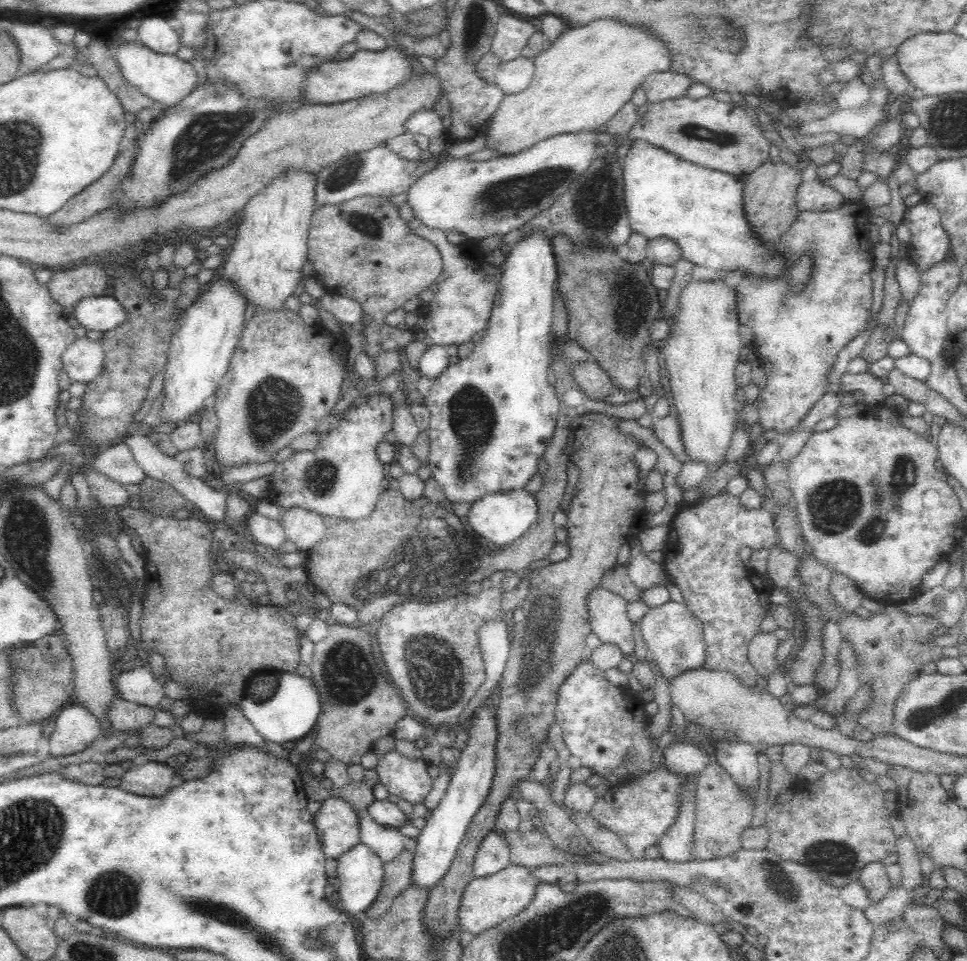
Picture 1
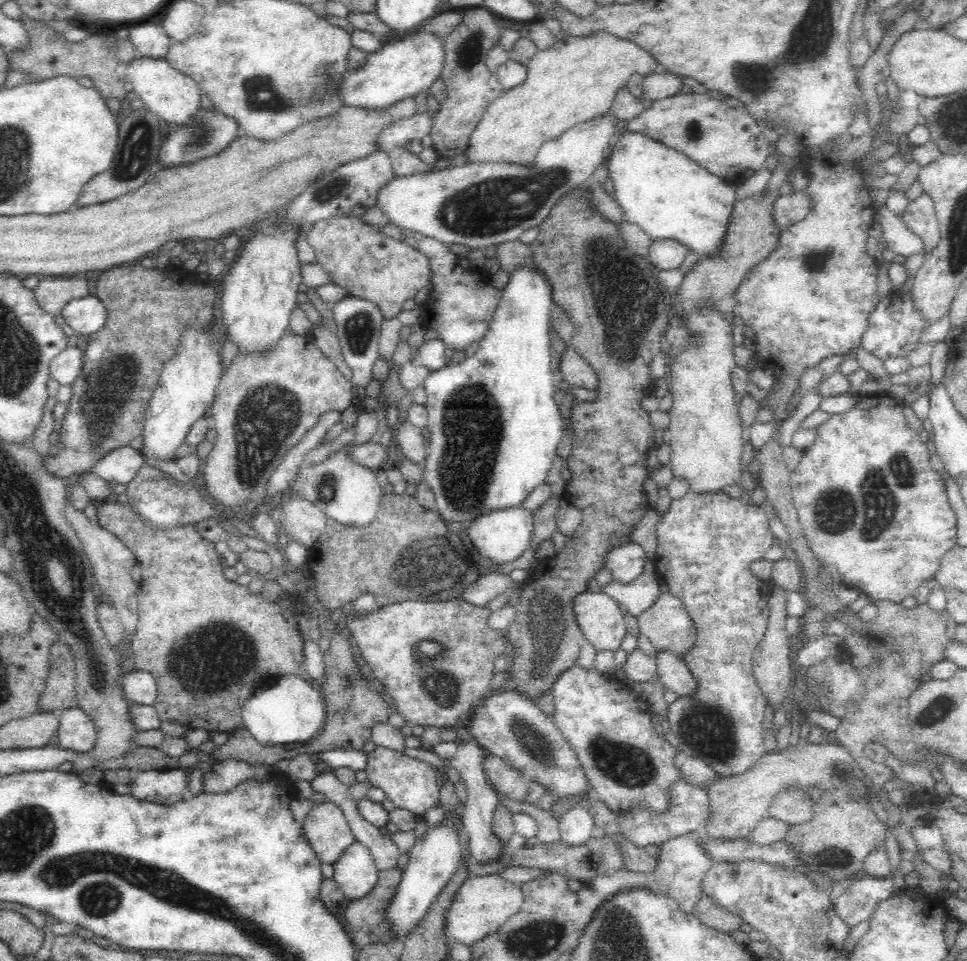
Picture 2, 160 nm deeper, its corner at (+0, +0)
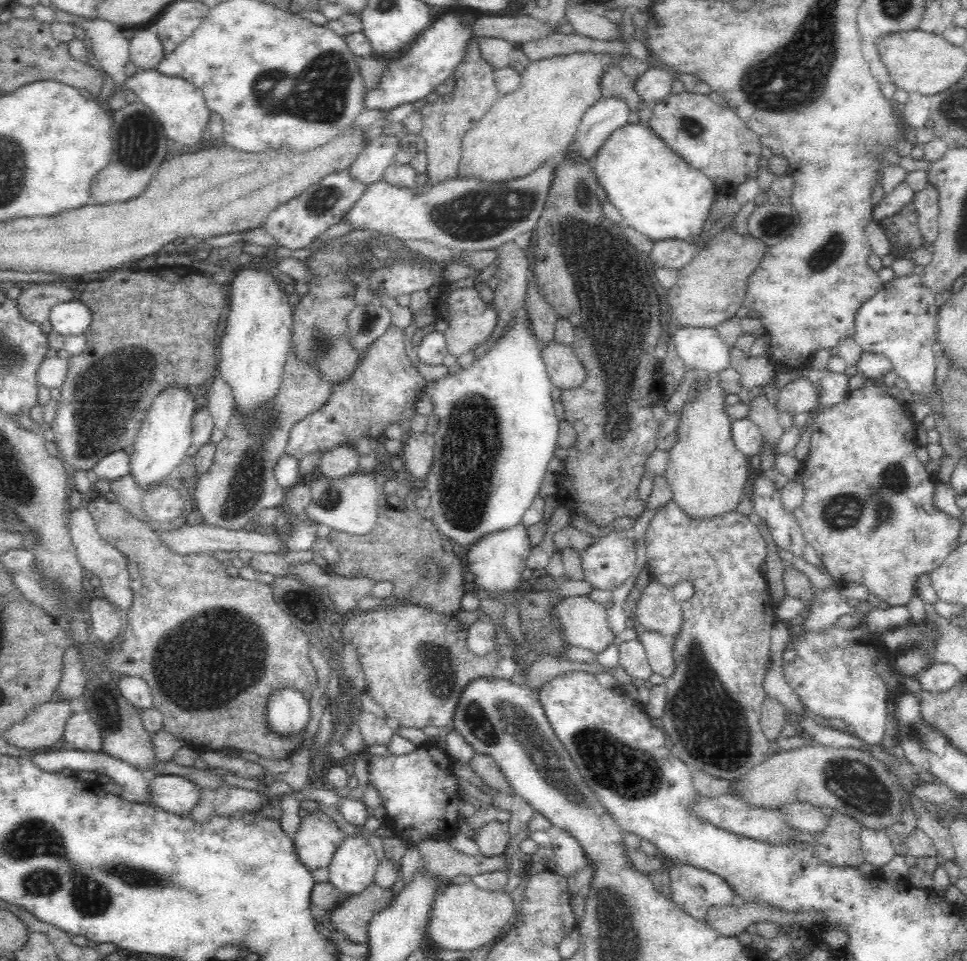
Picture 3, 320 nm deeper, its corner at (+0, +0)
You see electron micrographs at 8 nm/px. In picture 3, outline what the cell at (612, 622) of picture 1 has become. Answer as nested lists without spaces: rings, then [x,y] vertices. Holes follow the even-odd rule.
[[[588,595],[564,597],[546,613],[552,619],[560,619],[559,630],[562,631],[563,640],[572,647],[600,653],[617,642],[606,621],[608,610]]]

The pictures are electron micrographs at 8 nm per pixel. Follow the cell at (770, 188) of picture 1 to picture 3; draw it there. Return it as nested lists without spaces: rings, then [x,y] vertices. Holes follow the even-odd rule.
[[[721,230],[718,236],[698,251],[692,262],[677,274],[677,283],[667,291],[672,307],[671,324],[680,327],[716,328],[743,309],[747,278],[754,272],[769,248],[756,237],[740,236],[732,230]]]

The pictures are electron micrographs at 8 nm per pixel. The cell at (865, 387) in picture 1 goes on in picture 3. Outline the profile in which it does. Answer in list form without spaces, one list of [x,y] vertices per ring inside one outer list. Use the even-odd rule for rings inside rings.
[[[799,376],[780,388],[773,405],[778,414],[786,411],[798,414],[808,413],[816,406],[816,402],[818,402],[818,389],[806,377]]]

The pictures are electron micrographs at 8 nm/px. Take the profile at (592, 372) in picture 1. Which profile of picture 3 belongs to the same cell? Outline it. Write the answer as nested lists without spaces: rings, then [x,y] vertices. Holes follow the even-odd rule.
[[[550,340],[541,346],[541,355],[552,388],[575,389],[585,381],[584,365],[574,355],[572,346]]]

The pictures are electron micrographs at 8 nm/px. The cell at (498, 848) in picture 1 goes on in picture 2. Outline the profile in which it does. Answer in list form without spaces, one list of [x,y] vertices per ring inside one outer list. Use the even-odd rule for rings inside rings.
[[[467,738],[457,741],[457,751],[455,757],[449,760],[449,764],[454,767],[462,781],[467,787],[467,802],[462,812],[462,830],[468,834],[468,841],[472,856],[480,864],[492,864],[496,862],[496,856],[504,850],[504,841],[500,841],[492,833],[492,824],[495,808],[499,805],[496,791],[488,784],[487,777],[482,770],[483,753],[480,745],[473,739]]]

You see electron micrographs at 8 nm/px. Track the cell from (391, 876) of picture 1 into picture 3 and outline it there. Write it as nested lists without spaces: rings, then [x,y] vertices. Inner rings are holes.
[[[376,883],[369,884],[361,893],[351,895],[340,905],[332,908],[328,916],[333,927],[341,932],[346,940],[353,943],[366,943],[370,919],[381,911],[392,899],[392,889],[384,889]]]

